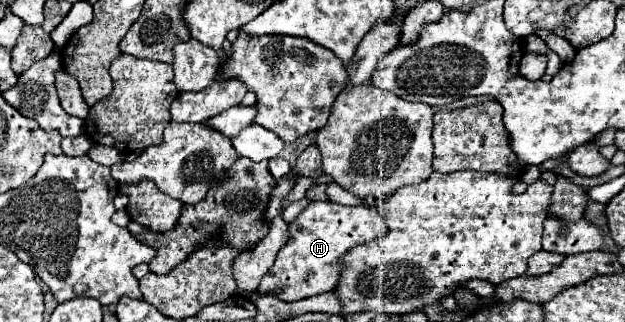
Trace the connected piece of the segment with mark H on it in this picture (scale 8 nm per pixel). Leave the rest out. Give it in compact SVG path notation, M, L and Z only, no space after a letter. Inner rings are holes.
M309 202L303 212L289 222L289 240L277 254L275 264L263 276L259 294L273 294L279 300L293 302L315 294L331 292L343 272L341 258L355 246L383 238L387 224L377 206L343 206L335 202Z

